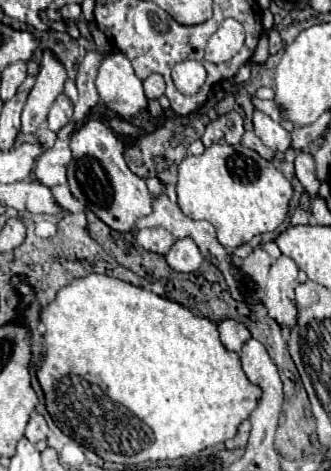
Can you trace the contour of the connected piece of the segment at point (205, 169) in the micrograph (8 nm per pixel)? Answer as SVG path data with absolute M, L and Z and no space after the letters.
M212 144L200 156L186 156L178 166L178 206L192 220L208 220L226 248L238 248L256 234L278 230L288 214L292 186L258 152L236 144Z

